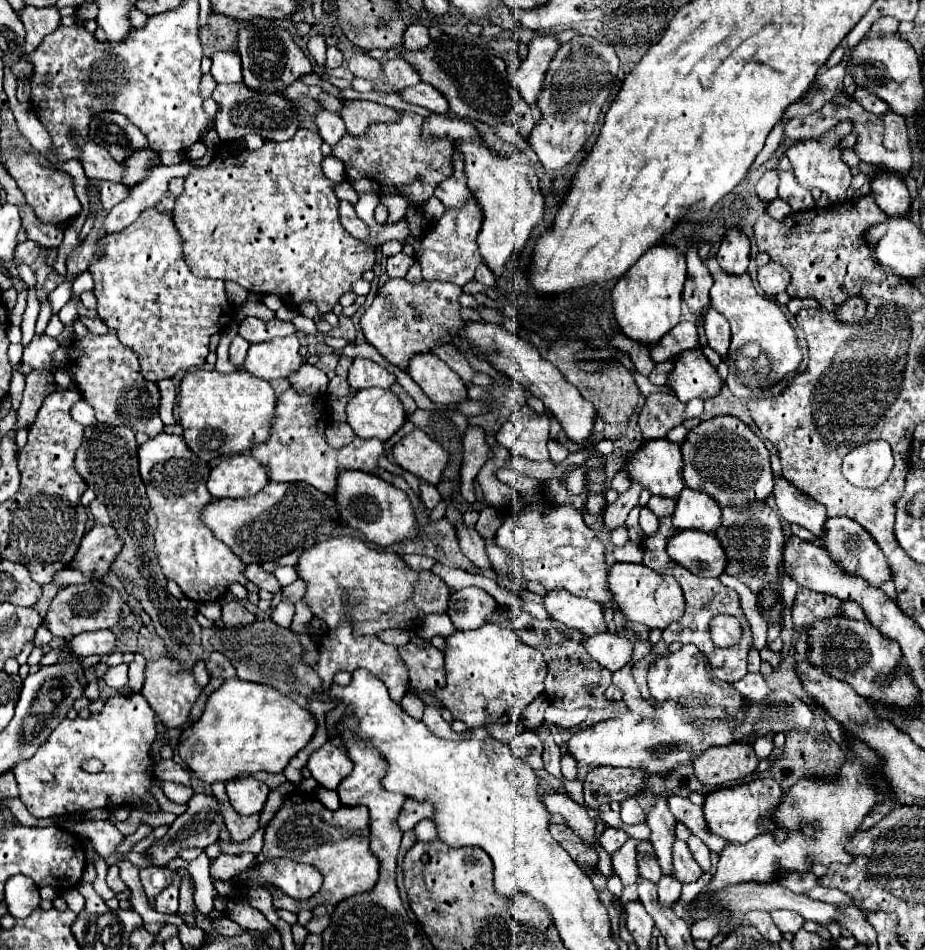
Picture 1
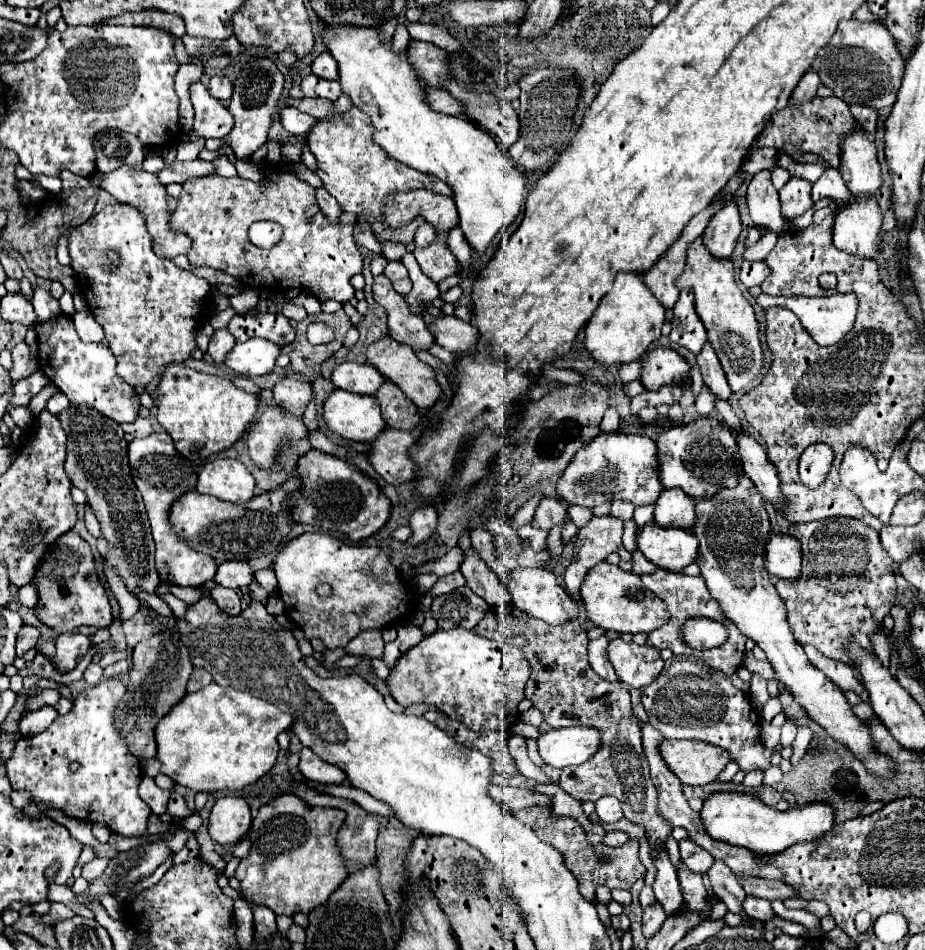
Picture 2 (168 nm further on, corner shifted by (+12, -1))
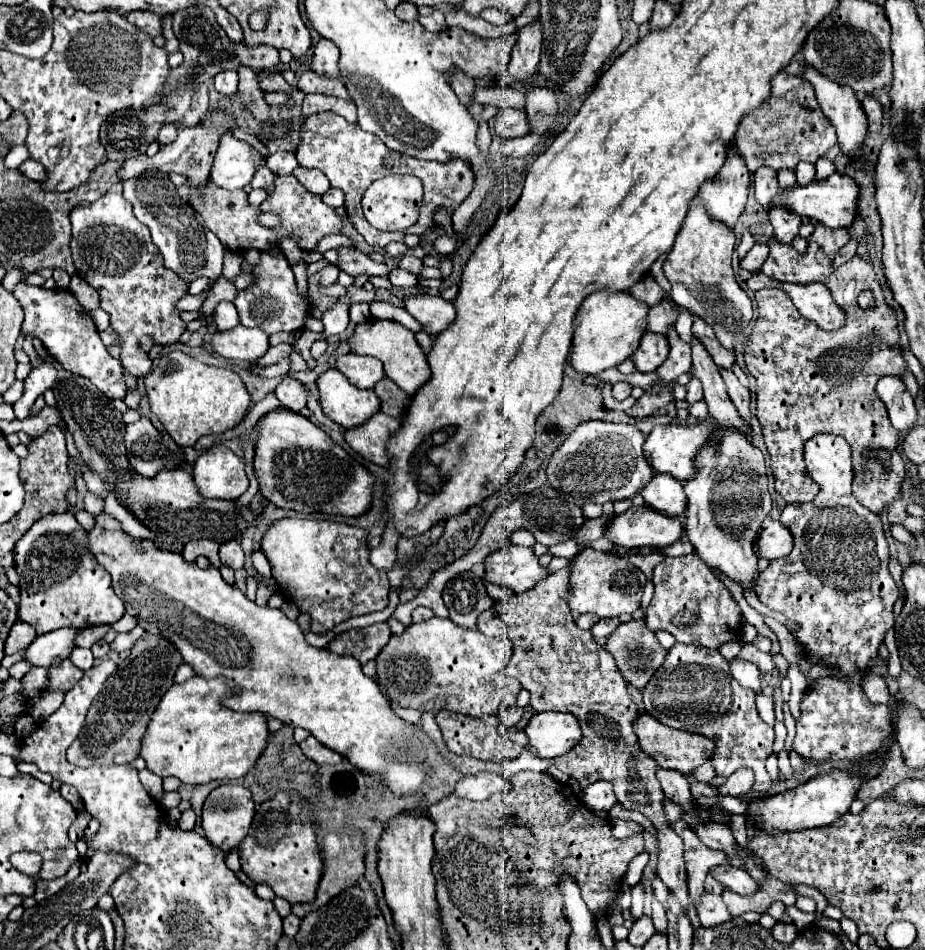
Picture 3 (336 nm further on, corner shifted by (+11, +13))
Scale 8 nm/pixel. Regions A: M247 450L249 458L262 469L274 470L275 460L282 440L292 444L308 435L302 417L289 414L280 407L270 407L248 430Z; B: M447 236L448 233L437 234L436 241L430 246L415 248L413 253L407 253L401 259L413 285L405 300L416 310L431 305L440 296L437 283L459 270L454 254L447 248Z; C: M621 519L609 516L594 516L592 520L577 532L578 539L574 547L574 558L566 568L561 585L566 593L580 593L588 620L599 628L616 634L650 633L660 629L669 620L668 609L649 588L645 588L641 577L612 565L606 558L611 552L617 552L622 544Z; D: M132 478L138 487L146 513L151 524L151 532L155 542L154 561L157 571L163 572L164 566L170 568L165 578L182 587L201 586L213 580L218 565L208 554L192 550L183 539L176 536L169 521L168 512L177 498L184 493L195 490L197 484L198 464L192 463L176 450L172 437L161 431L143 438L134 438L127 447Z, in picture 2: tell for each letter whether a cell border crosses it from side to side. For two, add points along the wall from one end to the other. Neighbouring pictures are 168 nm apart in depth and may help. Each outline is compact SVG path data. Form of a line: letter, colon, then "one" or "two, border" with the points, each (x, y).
A: one
B: two, border (413, 253), (421, 271), (437, 282)
C: two, border (605, 561), (599, 561), (587, 572), (583, 577), (579, 591)
D: one

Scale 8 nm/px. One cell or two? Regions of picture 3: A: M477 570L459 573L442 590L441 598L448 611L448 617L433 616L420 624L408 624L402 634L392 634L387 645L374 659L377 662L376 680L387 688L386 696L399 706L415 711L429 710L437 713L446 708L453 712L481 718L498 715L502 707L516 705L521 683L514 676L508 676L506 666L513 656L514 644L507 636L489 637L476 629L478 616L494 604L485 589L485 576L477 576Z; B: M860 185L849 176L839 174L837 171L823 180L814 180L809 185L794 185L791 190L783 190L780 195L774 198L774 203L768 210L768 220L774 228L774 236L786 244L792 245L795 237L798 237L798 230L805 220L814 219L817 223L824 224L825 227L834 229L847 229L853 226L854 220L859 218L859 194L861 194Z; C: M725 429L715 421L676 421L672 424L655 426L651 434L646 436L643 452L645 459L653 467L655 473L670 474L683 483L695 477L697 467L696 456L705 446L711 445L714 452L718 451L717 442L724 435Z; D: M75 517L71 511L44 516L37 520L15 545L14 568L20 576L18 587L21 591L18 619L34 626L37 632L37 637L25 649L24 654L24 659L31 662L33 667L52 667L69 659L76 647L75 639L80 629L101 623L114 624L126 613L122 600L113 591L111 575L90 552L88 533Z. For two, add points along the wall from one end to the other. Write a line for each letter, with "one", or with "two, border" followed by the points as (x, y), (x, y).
A: two, border (448, 616), (458, 625), (475, 629)
B: two, border (773, 204), (784, 204), (804, 218)
C: one
D: two, border (79, 629), (77, 627), (64, 626), (37, 635)

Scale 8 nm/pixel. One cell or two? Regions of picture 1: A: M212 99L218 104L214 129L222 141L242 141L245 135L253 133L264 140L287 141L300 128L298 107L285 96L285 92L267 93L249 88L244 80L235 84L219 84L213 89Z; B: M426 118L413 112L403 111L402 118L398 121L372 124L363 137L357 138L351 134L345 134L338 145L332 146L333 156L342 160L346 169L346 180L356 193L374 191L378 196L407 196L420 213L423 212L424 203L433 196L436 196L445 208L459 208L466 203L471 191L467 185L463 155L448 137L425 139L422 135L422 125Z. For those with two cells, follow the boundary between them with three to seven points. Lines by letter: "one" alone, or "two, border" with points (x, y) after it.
A: one
B: two, border (454, 147), (449, 157), (451, 173), (435, 187), (433, 195)

